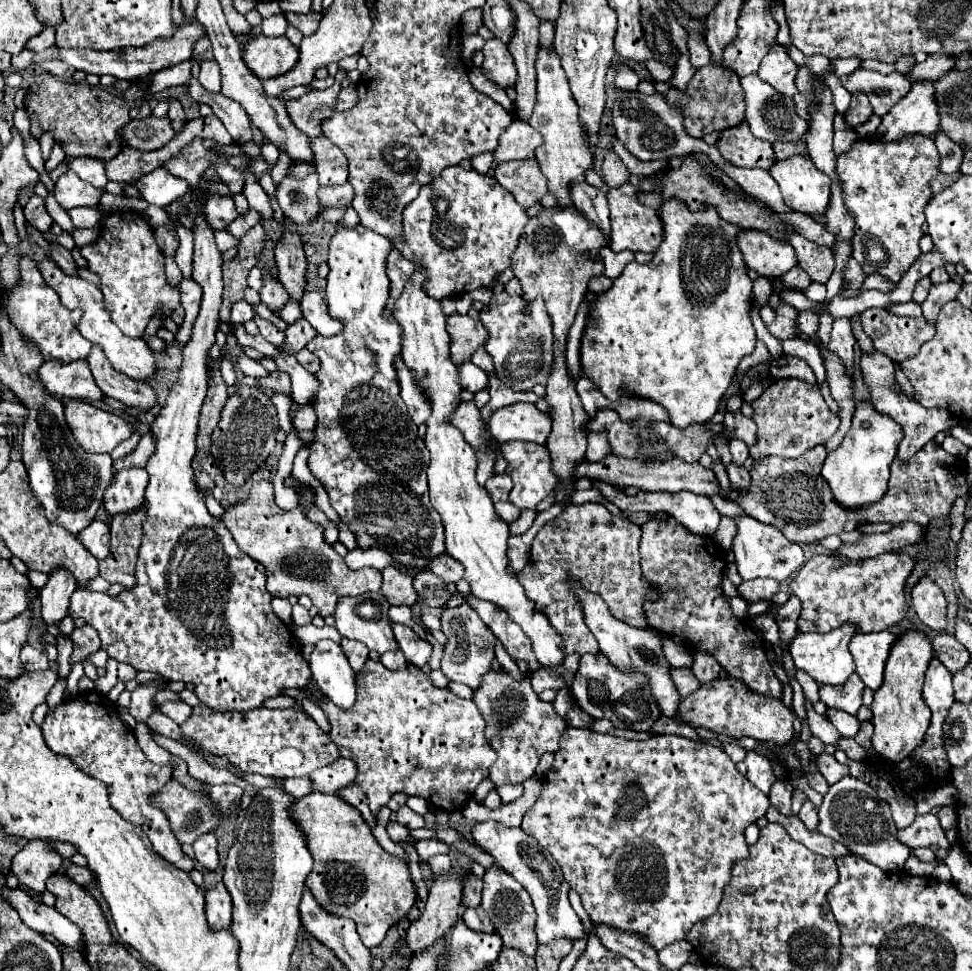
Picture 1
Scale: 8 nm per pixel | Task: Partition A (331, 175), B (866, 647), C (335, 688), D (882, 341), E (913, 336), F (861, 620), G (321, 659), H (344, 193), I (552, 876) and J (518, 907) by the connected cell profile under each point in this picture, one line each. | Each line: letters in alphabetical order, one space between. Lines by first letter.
A
B
C G
D E
F
H
I
J

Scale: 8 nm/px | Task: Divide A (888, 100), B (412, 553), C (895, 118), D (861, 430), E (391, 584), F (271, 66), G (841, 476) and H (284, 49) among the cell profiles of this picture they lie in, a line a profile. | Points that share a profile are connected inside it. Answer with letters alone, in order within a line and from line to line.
A
B
C
D G
E
F H

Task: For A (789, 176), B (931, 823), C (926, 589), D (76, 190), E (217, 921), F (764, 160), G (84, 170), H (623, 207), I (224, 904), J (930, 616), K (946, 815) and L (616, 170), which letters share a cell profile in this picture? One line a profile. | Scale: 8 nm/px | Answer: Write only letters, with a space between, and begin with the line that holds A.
A
B
C J
D
E I
F
G
H
K
L

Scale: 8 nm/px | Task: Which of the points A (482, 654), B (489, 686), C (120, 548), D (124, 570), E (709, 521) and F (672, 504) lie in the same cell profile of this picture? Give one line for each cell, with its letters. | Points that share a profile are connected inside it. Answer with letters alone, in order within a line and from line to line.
A
B
C D
E F

